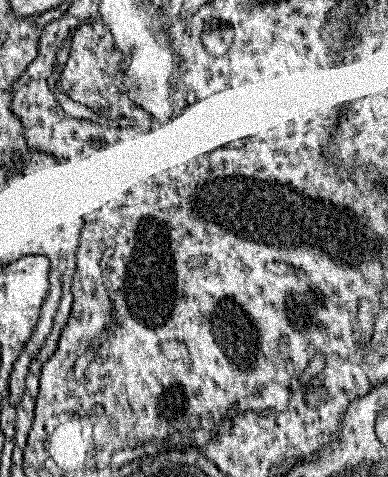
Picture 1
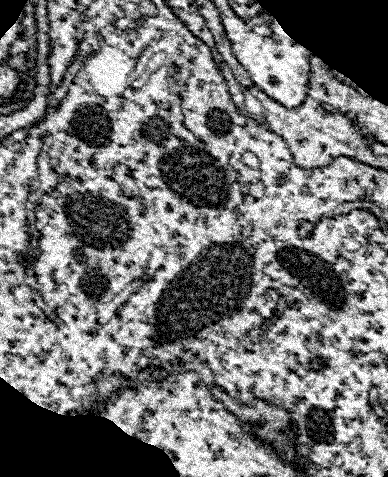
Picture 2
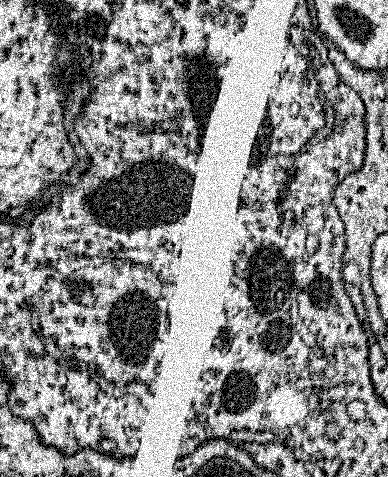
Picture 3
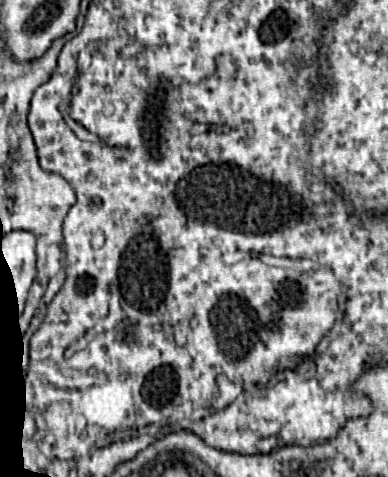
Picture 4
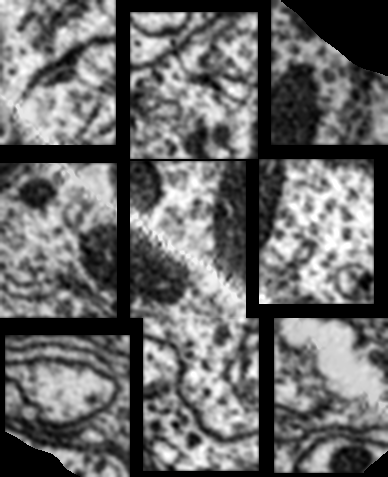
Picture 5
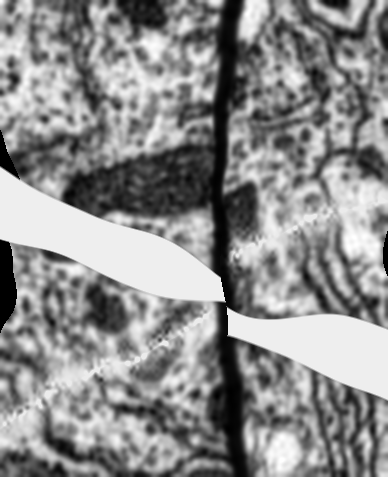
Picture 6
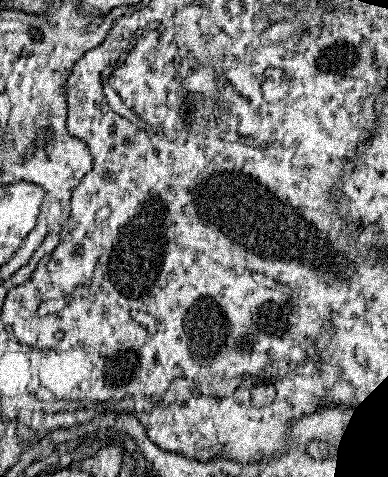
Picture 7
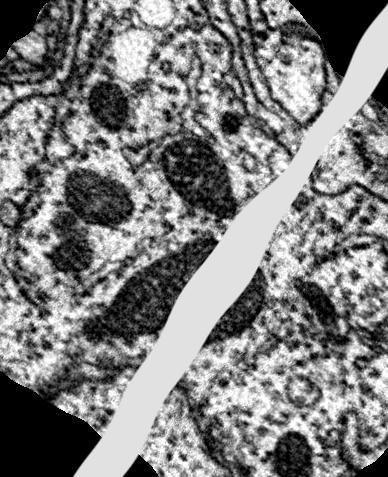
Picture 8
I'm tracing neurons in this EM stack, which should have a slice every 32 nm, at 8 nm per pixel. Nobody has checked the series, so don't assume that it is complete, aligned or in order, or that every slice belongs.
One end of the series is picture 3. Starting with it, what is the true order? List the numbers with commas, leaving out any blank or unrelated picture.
3, 2, 4, 8, 7, 6, 1, 5

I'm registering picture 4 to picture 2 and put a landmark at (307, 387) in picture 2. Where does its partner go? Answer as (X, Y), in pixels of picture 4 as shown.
(250, 60)

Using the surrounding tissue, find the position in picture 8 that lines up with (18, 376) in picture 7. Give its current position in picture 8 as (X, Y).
(150, 12)

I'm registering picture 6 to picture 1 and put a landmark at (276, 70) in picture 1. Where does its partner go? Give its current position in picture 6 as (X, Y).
(135, 80)

